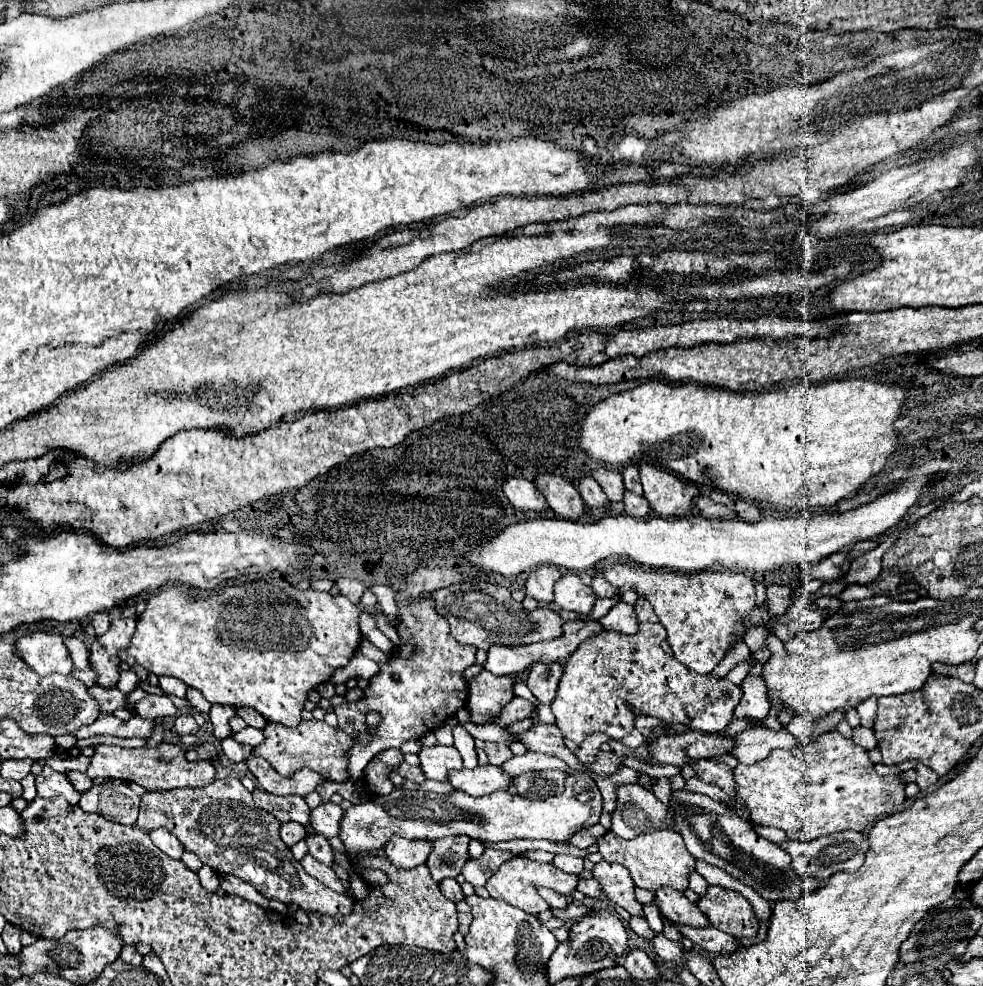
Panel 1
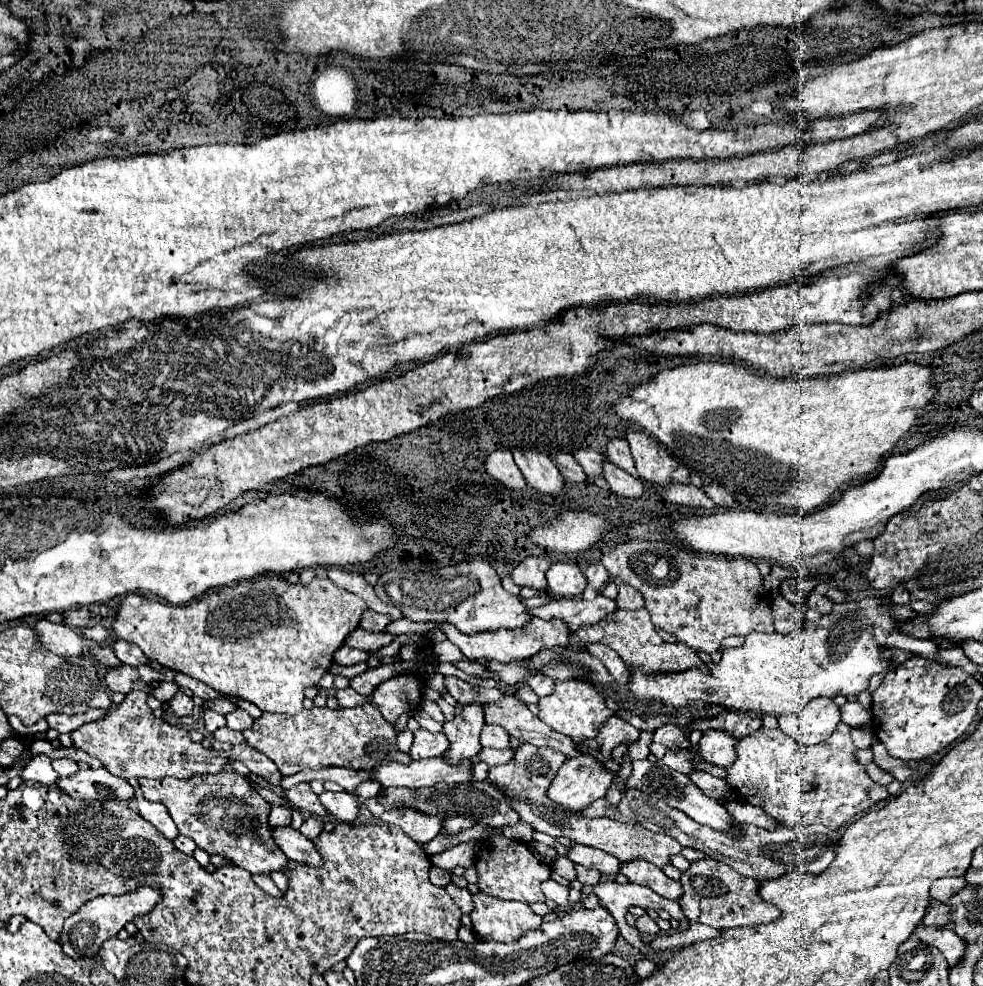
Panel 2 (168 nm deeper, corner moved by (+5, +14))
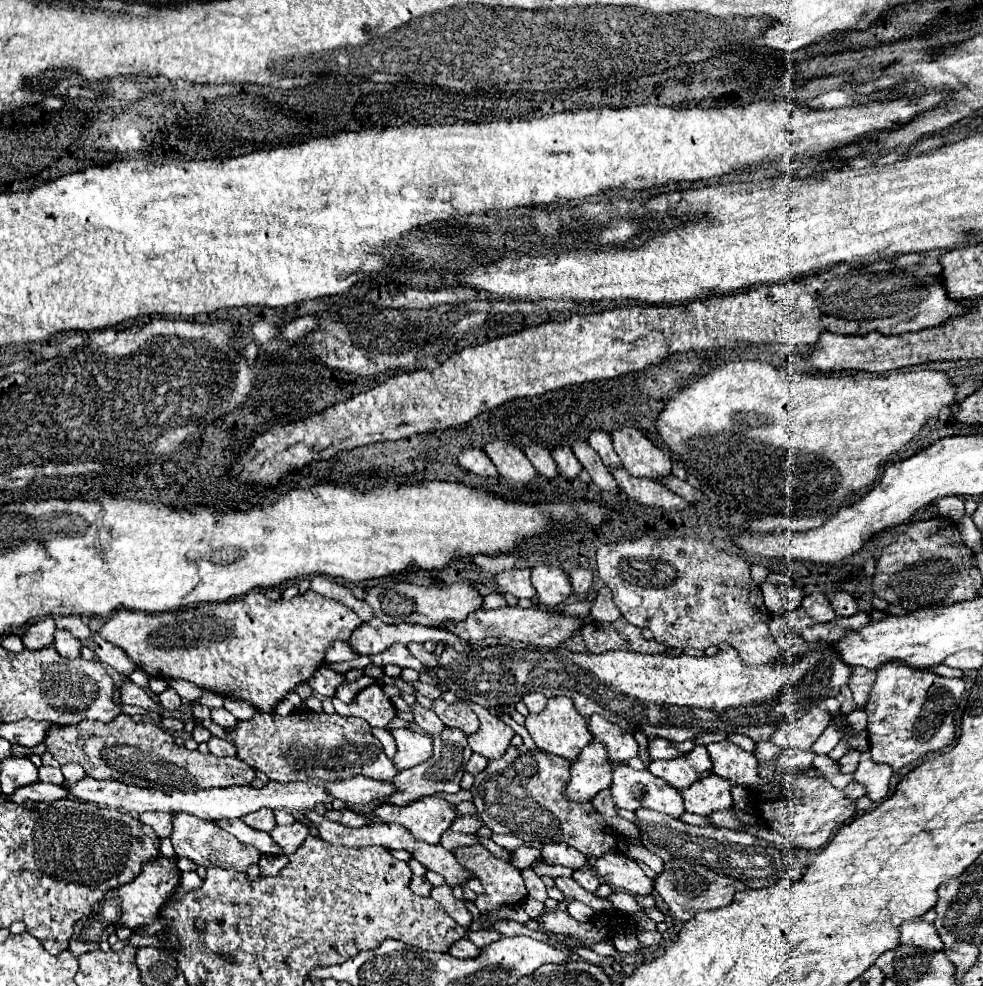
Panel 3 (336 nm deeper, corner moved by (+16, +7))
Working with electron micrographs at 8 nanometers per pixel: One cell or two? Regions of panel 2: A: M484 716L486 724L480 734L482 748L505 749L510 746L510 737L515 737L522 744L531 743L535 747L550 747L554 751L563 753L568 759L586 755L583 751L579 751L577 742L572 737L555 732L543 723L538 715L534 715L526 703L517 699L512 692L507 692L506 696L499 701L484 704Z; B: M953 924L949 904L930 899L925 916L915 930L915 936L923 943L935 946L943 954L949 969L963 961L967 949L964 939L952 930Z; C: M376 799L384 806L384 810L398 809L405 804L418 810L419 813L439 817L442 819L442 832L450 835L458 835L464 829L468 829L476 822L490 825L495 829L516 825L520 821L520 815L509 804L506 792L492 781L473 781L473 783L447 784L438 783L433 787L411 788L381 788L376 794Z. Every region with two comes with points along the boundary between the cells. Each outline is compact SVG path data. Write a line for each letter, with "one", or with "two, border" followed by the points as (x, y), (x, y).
A: two, border (486, 724), (498, 724), (510, 736)
B: two, border (919, 926), (947, 925), (950, 927)
C: two, border (442, 820), (450, 816), (465, 815), (472, 817), (476, 821)

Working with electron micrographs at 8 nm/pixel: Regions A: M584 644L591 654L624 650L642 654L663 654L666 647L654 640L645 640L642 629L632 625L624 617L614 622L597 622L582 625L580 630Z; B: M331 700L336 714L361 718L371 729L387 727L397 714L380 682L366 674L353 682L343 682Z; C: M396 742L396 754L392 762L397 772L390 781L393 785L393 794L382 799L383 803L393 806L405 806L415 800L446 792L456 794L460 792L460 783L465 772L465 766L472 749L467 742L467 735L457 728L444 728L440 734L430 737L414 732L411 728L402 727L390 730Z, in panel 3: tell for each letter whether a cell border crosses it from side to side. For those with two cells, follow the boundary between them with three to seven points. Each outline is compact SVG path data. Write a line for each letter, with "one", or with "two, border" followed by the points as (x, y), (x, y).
A: one
B: two, border (377, 682), (366, 685), (348, 703), (339, 699), (335, 694)
C: two, border (433, 737), (432, 753), (424, 761), (399, 771)

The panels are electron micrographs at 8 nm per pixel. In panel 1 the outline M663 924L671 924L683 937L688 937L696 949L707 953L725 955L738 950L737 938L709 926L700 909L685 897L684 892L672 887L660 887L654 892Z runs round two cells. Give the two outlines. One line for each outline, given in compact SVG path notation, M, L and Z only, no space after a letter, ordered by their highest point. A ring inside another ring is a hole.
M660 887L654 892L654 901L661 915L669 921L683 923L689 927L709 926L707 918L701 914L700 909L685 897L684 892L672 887Z
M661 916L663 924L671 924L676 927L677 931L682 934L683 937L688 937L696 949L707 953L715 953L719 955L725 955L738 950L737 938L733 938L728 933L717 931L716 928L711 926L707 927L689 927L689 925L683 925L683 923L676 923L675 921L669 921L666 917Z

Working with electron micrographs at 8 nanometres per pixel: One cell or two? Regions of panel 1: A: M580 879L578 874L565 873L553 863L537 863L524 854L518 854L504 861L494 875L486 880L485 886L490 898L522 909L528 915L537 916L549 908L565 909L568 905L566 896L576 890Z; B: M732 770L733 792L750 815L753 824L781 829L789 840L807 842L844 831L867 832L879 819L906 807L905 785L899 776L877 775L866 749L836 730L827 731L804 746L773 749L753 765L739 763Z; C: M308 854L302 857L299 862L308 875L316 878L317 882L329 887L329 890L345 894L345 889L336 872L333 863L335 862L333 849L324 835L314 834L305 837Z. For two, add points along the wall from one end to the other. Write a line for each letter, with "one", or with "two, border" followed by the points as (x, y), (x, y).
A: two, border (565, 896), (549, 887), (541, 886), (538, 889), (539, 896), (549, 907)
B: one
C: two, border (308, 854), (320, 861), (332, 866)

